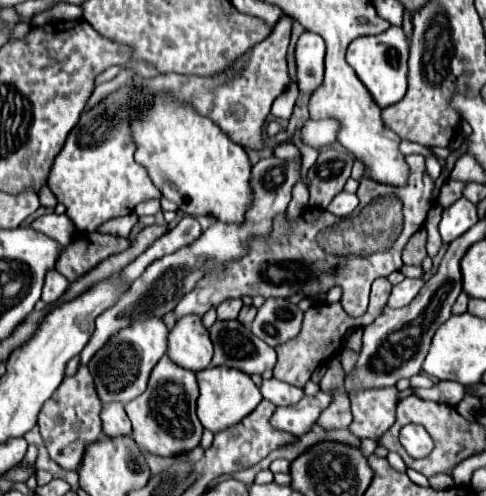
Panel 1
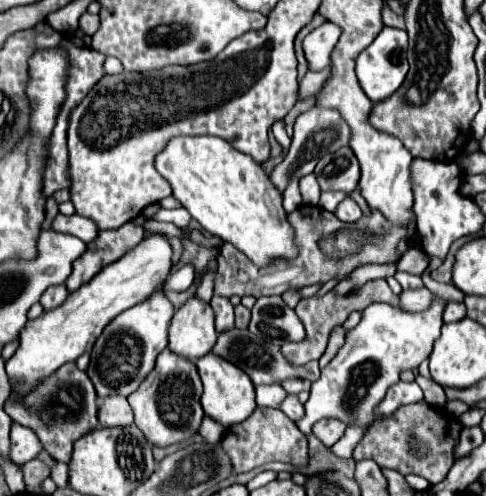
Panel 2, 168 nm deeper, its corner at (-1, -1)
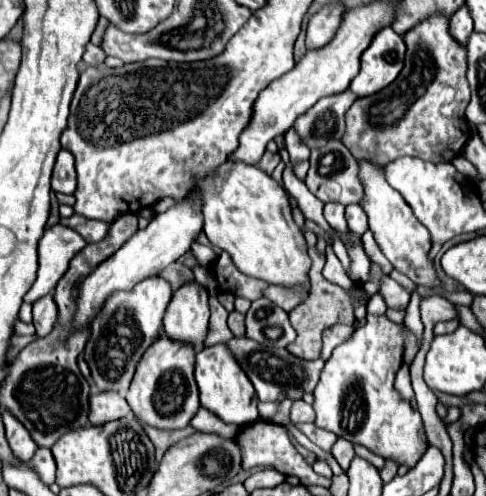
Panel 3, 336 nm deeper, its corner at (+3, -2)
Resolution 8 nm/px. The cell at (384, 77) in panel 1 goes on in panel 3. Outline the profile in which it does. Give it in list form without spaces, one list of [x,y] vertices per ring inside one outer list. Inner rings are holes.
[[[393,28],[375,34],[371,46],[361,56],[361,70],[351,82],[351,92],[359,98],[375,94],[389,86],[401,72],[405,58],[405,42]]]

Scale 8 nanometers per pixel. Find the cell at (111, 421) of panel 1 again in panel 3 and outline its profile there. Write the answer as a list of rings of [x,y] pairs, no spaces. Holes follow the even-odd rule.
[[[99,392],[99,394],[91,394],[89,398],[91,410],[89,410],[89,422],[91,424],[105,424],[109,420],[115,418],[123,418],[131,412],[127,400],[119,394],[119,392]]]

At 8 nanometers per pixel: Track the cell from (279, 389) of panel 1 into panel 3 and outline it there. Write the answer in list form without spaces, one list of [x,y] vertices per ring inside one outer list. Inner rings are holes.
[[[303,400],[293,402],[293,406],[291,406],[291,422],[293,422],[293,424],[313,422],[313,420],[315,420],[315,410],[313,410],[313,406],[309,406],[309,404],[303,402]]]

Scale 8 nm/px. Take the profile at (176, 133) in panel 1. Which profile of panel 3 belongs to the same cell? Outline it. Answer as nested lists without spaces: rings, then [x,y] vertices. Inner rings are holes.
[[[225,162],[215,172],[209,172],[207,178],[197,182],[203,196],[203,218],[205,218],[205,234],[209,242],[221,250],[225,250],[233,264],[247,276],[259,278],[267,284],[295,288],[303,286],[309,290],[309,268],[311,258],[307,256],[307,244],[303,238],[303,230],[295,224],[289,204],[289,194],[263,170],[257,166],[249,166],[243,162]]]

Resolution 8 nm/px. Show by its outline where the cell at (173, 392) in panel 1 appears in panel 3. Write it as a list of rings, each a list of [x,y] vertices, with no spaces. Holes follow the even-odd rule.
[[[161,334],[145,350],[141,362],[137,364],[131,388],[127,392],[127,402],[133,414],[149,426],[165,430],[185,428],[199,410],[199,390],[193,370],[195,370],[195,348],[185,342],[177,342],[167,334]]]

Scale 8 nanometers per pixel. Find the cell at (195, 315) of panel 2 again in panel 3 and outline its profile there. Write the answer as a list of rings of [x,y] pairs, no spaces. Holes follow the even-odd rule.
[[[197,280],[185,282],[175,290],[163,316],[167,336],[179,342],[189,342],[195,350],[201,350],[209,322],[207,298],[207,288]]]

